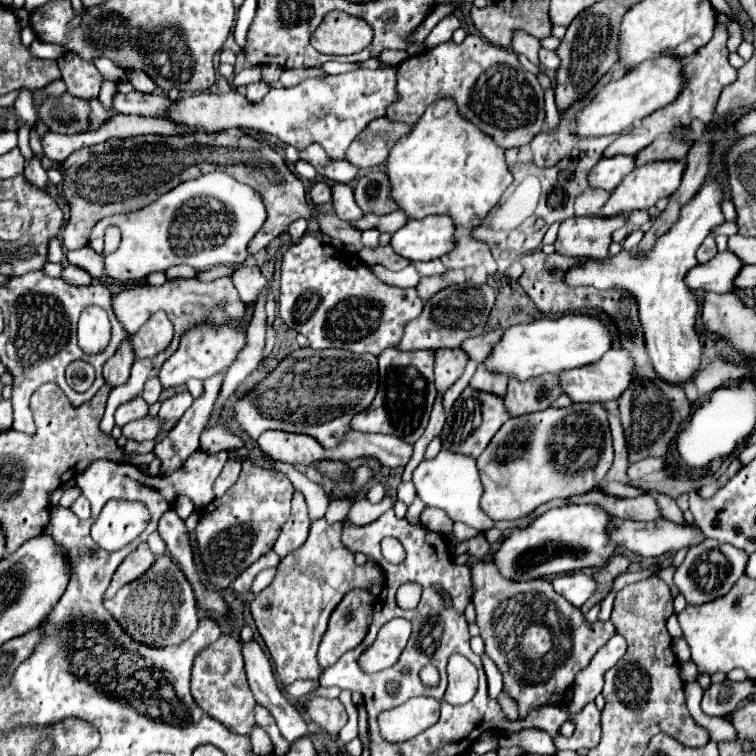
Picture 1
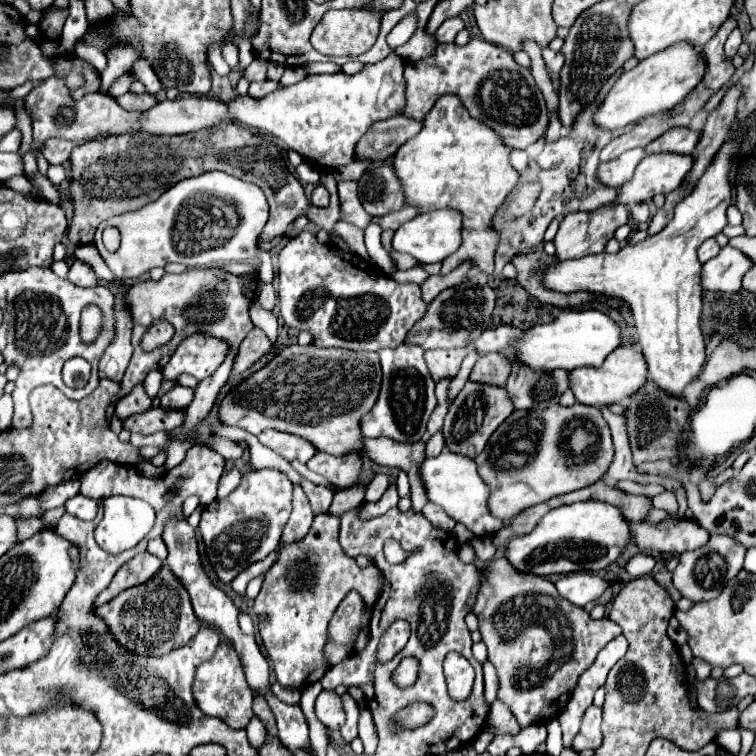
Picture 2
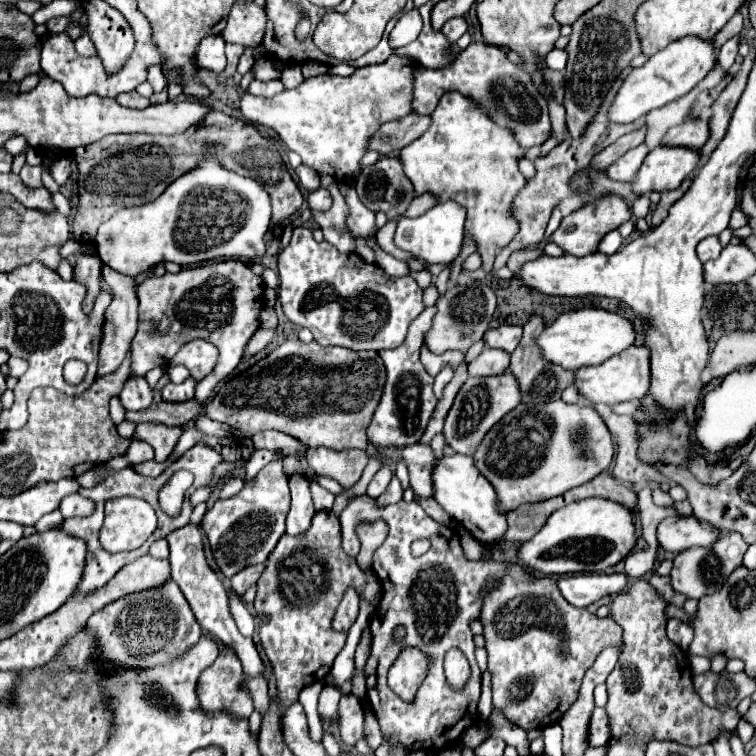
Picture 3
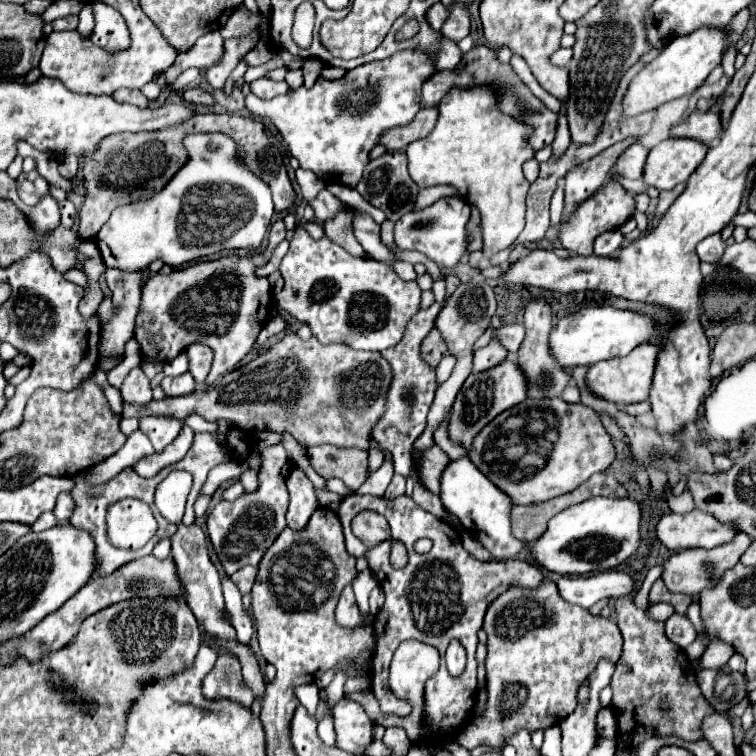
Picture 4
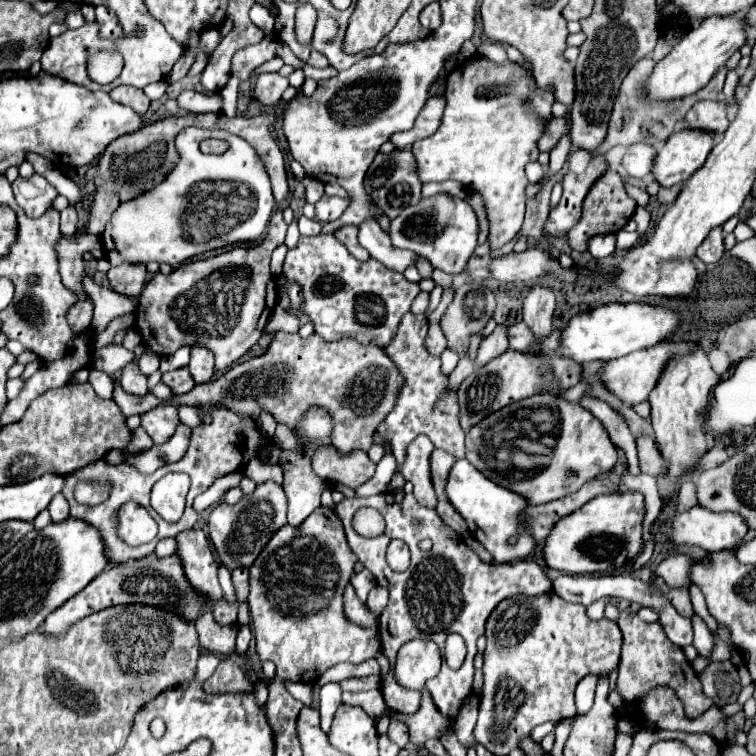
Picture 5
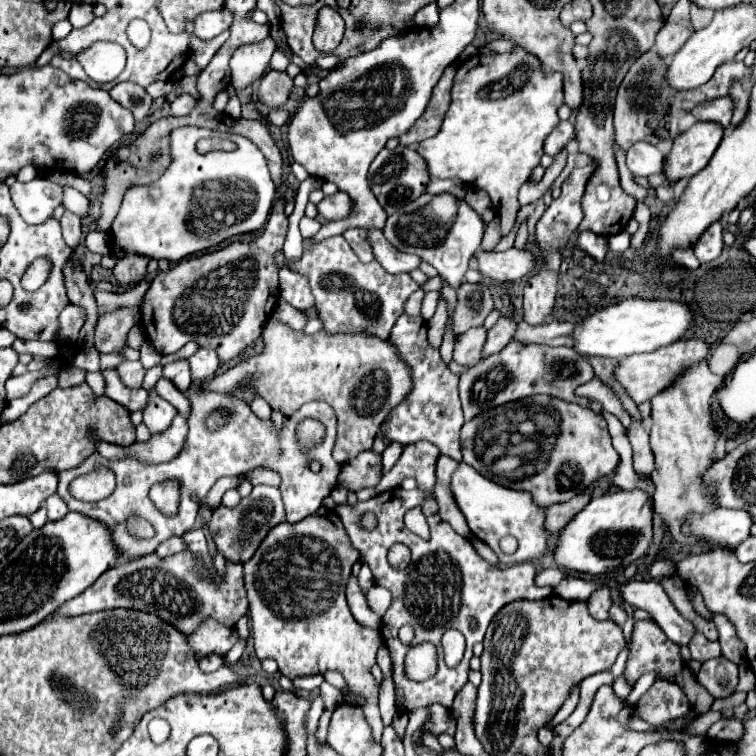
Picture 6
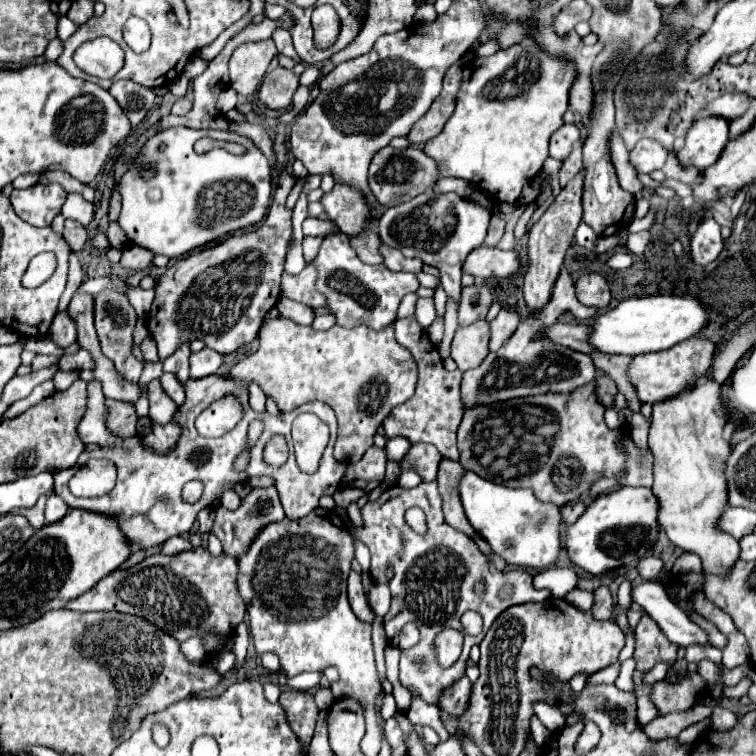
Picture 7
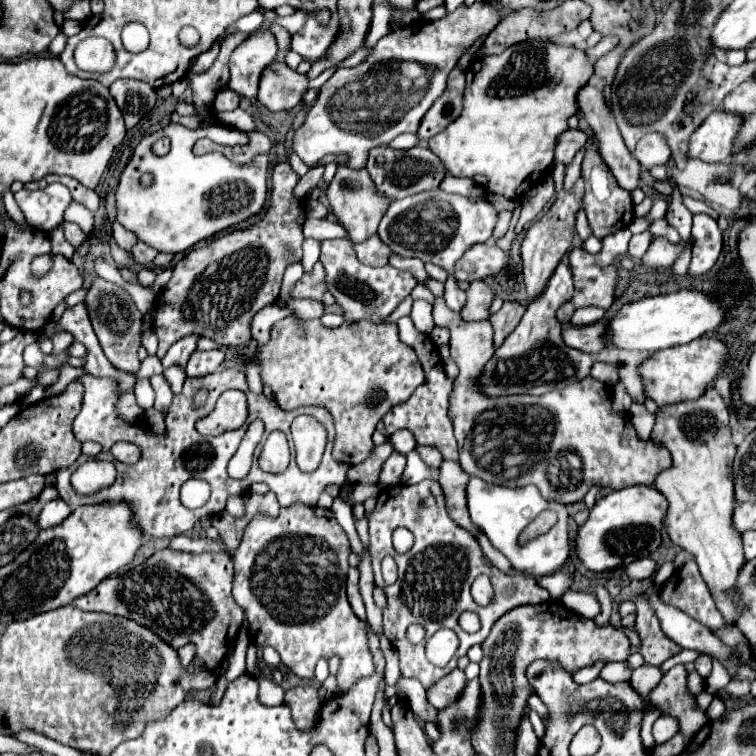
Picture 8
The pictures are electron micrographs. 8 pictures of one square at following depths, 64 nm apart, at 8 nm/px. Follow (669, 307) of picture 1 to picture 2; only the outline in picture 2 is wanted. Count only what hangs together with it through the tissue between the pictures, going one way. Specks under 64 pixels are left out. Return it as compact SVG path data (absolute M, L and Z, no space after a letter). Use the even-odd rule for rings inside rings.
M736 130L732 140L720 148L692 194L678 202L674 220L662 232L648 236L634 246L626 244L618 254L584 256L578 260L558 262L544 276L544 284L548 288L564 294L588 290L626 300L634 314L638 344L642 346L650 378L664 388L664 392L672 392L672 396L682 396L686 384L696 380L706 362L706 348L700 330L702 288L698 274L702 264L696 250L706 238L720 234L728 224L726 208L732 200L728 172L734 154L738 154L738 140L742 138L742 132Z

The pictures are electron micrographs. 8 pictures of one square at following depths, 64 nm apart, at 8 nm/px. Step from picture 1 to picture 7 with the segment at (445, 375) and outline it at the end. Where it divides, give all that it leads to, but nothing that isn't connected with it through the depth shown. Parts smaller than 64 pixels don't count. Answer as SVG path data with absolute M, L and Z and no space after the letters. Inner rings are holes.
M436 318L436 320L430 324L430 328L428 328L428 338L432 340L432 344L440 344L442 332L444 332L444 320L442 320L442 318Z

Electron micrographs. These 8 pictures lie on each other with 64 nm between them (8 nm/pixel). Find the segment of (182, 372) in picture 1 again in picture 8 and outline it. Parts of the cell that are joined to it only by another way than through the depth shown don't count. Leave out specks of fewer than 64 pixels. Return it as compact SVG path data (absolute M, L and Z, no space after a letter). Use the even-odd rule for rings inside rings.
M208 350L208 352L192 352L190 360L188 360L188 366L186 366L186 374L188 376L206 376L206 374L212 374L220 368L220 364L224 362L224 352L222 350Z

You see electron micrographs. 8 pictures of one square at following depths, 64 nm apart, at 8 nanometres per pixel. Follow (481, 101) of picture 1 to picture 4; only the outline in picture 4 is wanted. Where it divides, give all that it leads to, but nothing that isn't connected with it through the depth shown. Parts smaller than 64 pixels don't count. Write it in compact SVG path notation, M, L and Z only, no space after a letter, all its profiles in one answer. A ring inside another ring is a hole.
M478 44L474 46L468 54L462 56L460 64L454 68L454 70L448 70L448 72L434 72L424 84L422 84L422 90L420 90L420 106L422 108L428 108L428 106L436 106L444 94L450 90L450 88L472 88L474 84L486 84L486 86L492 86L494 88L494 96L496 96L496 108L506 114L506 116L512 116L528 126L532 126L532 134L528 138L530 146L534 150L540 150L542 146L550 144L554 140L554 134L556 134L556 114L550 112L542 100L538 100L530 88L516 76L516 72L512 70L510 64L502 64L494 52L494 48L490 46L484 46L484 44Z

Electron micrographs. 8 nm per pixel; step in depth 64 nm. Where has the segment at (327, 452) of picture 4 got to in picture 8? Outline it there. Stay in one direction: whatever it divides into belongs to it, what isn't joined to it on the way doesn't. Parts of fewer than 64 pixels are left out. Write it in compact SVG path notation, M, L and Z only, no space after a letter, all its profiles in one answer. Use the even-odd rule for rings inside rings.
M386 440L382 446L374 446L372 456L368 456L362 464L350 466L348 482L350 484L378 484L378 474L382 470L384 460L392 454L392 446Z

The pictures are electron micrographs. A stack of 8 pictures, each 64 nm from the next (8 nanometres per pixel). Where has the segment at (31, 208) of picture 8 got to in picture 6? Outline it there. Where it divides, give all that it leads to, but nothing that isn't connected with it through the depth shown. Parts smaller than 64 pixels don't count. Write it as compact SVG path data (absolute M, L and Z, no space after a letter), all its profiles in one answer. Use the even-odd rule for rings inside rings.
M36 176L32 182L14 182L10 186L14 206L28 224L40 224L48 220L54 208L62 202L62 188L48 178Z

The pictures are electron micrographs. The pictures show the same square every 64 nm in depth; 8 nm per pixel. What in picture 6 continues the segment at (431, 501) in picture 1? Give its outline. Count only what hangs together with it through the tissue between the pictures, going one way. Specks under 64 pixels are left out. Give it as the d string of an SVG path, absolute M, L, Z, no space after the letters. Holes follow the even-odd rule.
M460 462L456 472L452 474L450 490L458 508L466 516L472 534L480 538L482 542L486 542L496 552L500 566L512 566L520 562L538 560L548 550L550 536L544 534L544 510L532 502L532 496L528 496L528 492L504 488L484 478L482 474L478 474L472 466L464 462ZM508 534L512 534L518 540L518 550L514 554L504 554L500 550L500 540Z

